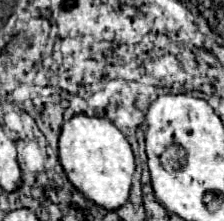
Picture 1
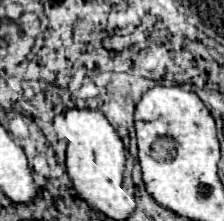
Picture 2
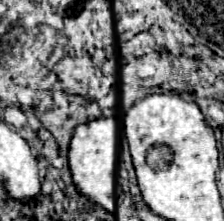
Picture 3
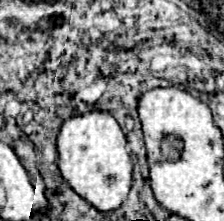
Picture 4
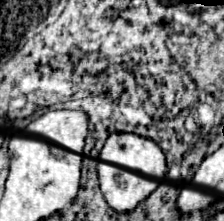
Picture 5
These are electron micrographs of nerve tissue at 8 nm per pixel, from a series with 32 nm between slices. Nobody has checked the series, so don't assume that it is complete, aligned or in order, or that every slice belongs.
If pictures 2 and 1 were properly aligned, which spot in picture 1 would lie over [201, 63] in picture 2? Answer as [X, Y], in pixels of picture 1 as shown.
[209, 71]

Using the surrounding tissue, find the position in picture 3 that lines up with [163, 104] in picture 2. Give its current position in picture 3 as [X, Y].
[160, 112]

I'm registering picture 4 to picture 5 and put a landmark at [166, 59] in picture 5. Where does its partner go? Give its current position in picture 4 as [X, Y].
[51, 58]

